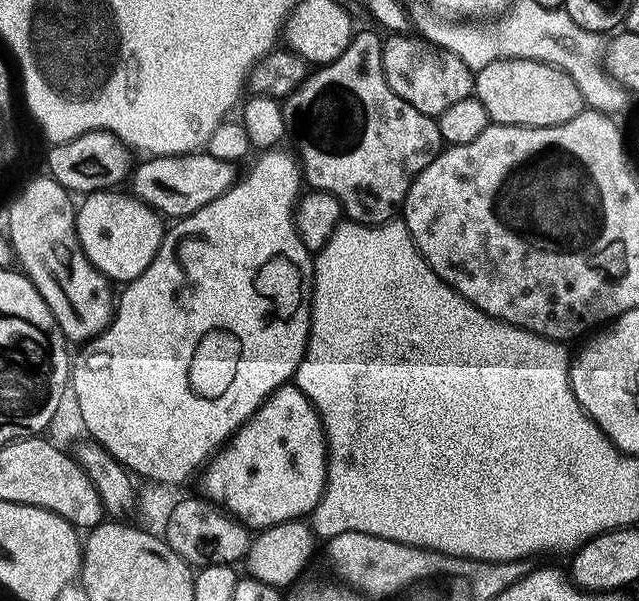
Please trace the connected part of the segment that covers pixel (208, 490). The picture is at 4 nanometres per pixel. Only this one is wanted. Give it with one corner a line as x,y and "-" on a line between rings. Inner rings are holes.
288,382
282,384
277,390
273,390
273,394
268,400
266,400
266,402
231,435
230,440
207,461
205,467
202,469
201,477
202,476
202,495
210,500
212,504
218,504
223,511
231,513
235,519
247,525
248,529
262,530
264,528
272,528
274,524
280,524
286,520
298,520
300,518
310,517
311,513
315,511
315,507
319,504
319,500
323,497
323,492
327,488
327,435
323,433
323,423
317,414
317,410
309,402
309,398
305,398
305,394
301,394
301,390
295,383

